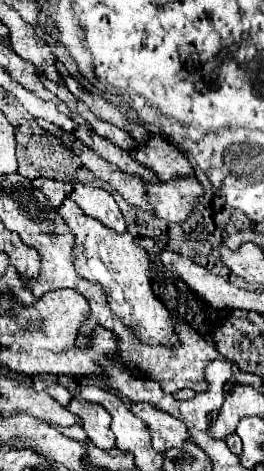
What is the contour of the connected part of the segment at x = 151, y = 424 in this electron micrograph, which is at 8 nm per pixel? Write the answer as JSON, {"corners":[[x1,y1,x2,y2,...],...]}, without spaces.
{"corners":[[140,402,140,404,134,404,130,410,146,422,146,426,152,434,152,446,160,454,164,454,172,448,182,448,184,442,190,440,184,422,180,422,174,416,154,408,152,404]]}

